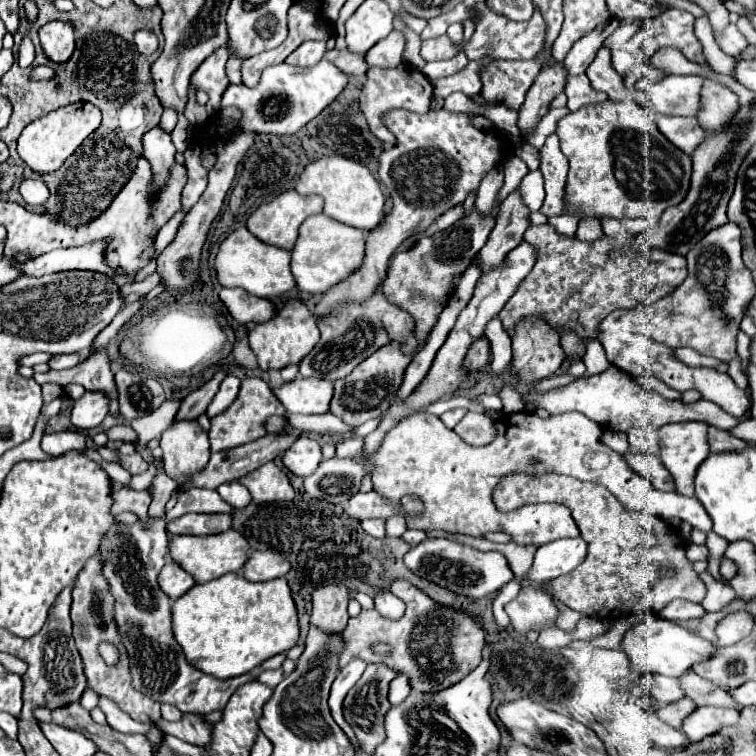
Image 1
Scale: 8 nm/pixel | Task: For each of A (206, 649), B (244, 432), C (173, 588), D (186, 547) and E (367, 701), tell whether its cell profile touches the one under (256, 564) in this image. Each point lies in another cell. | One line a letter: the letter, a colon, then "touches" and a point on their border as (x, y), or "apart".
A: touches (259, 581)
B: apart
C: apart
D: touches (247, 560)
E: apart

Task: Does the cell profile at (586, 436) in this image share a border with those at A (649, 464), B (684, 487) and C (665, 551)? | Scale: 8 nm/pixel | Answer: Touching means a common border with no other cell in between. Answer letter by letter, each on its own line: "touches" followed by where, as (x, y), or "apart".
A: touches (644, 476)
B: touches (683, 495)
C: touches (533, 503)

